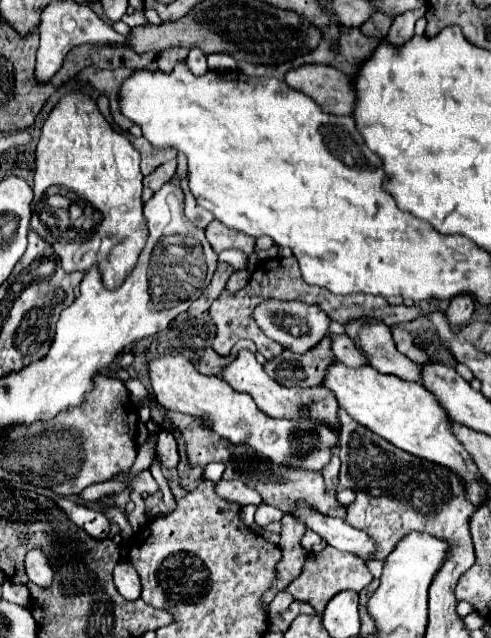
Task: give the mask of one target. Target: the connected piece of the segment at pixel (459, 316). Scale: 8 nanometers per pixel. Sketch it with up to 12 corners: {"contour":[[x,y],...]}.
{"contour":[[454,296],[446,310],[448,322],[460,328],[470,320],[474,300]]}

